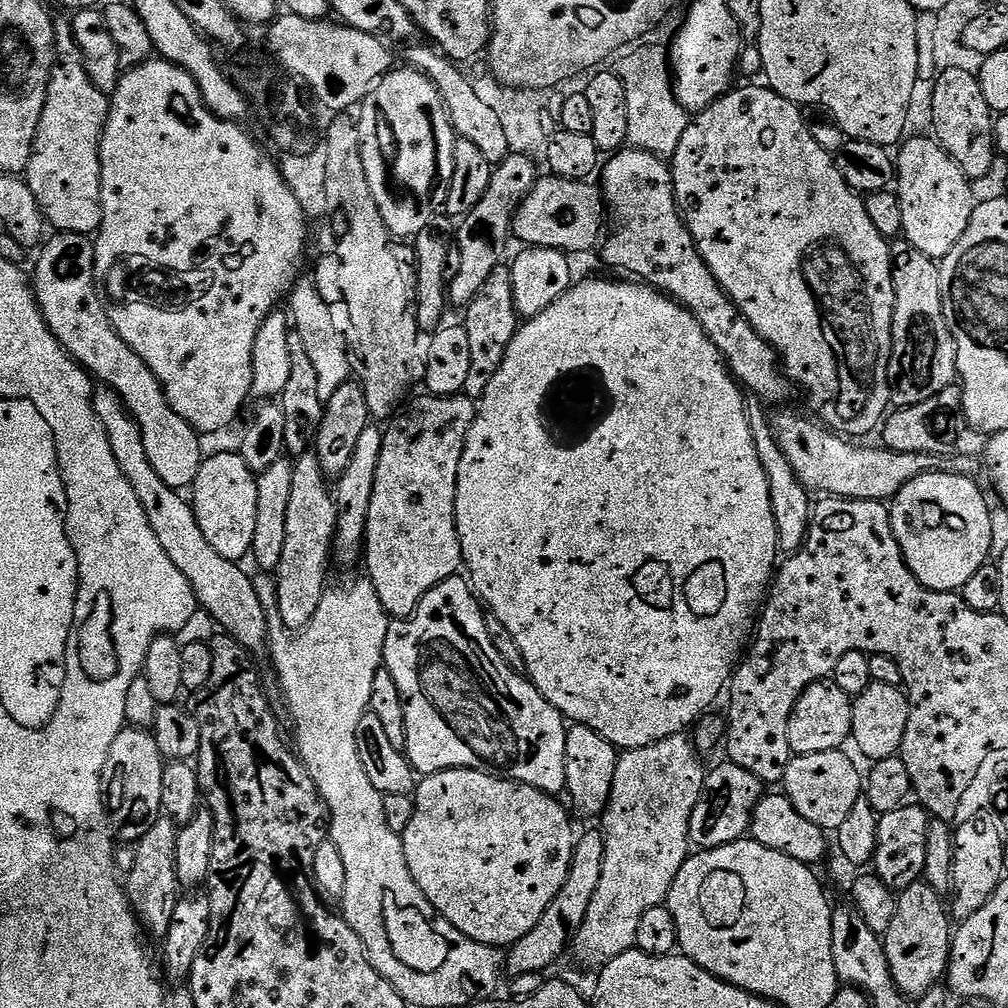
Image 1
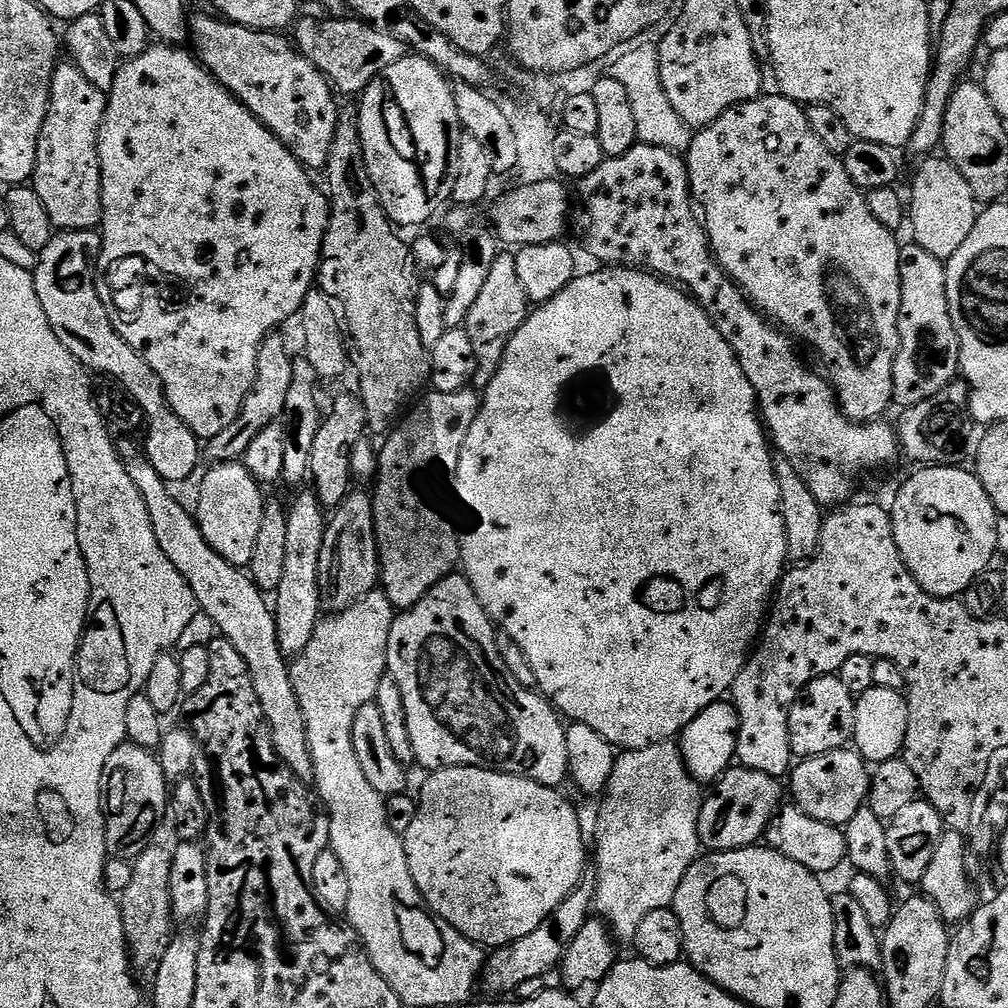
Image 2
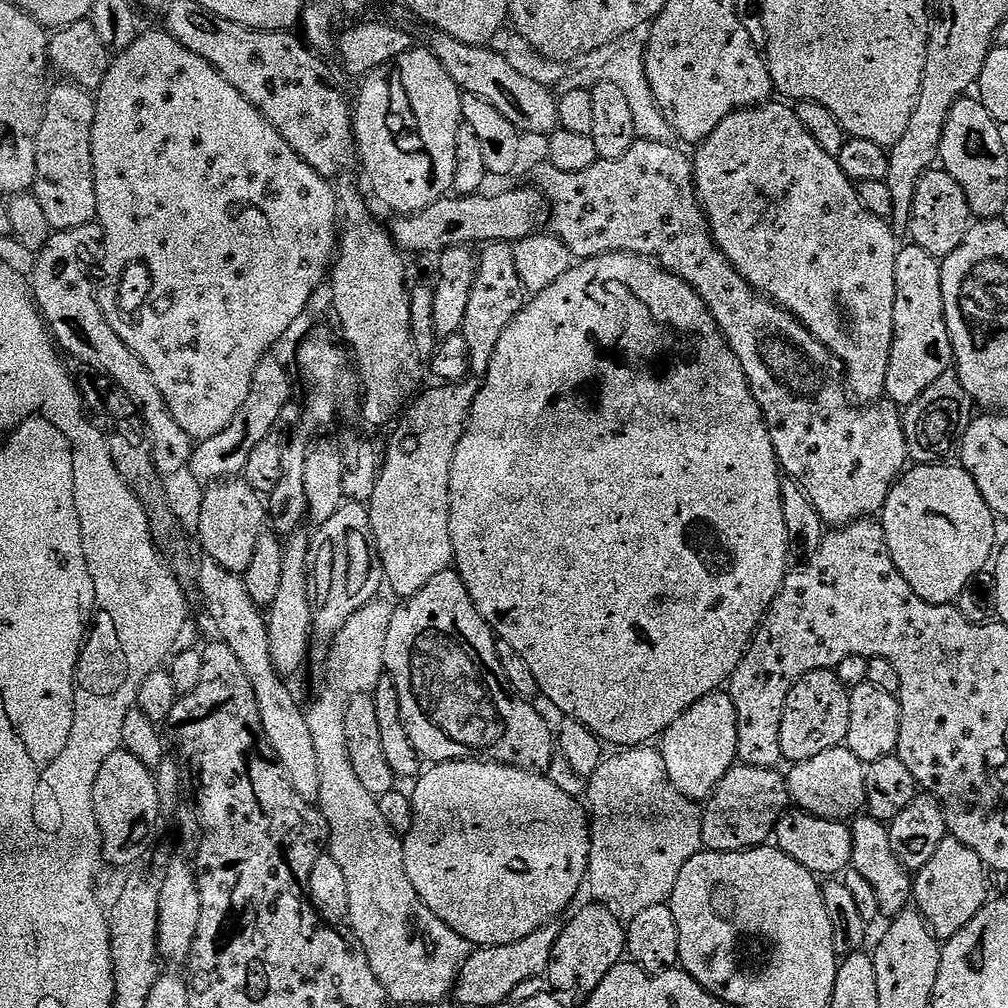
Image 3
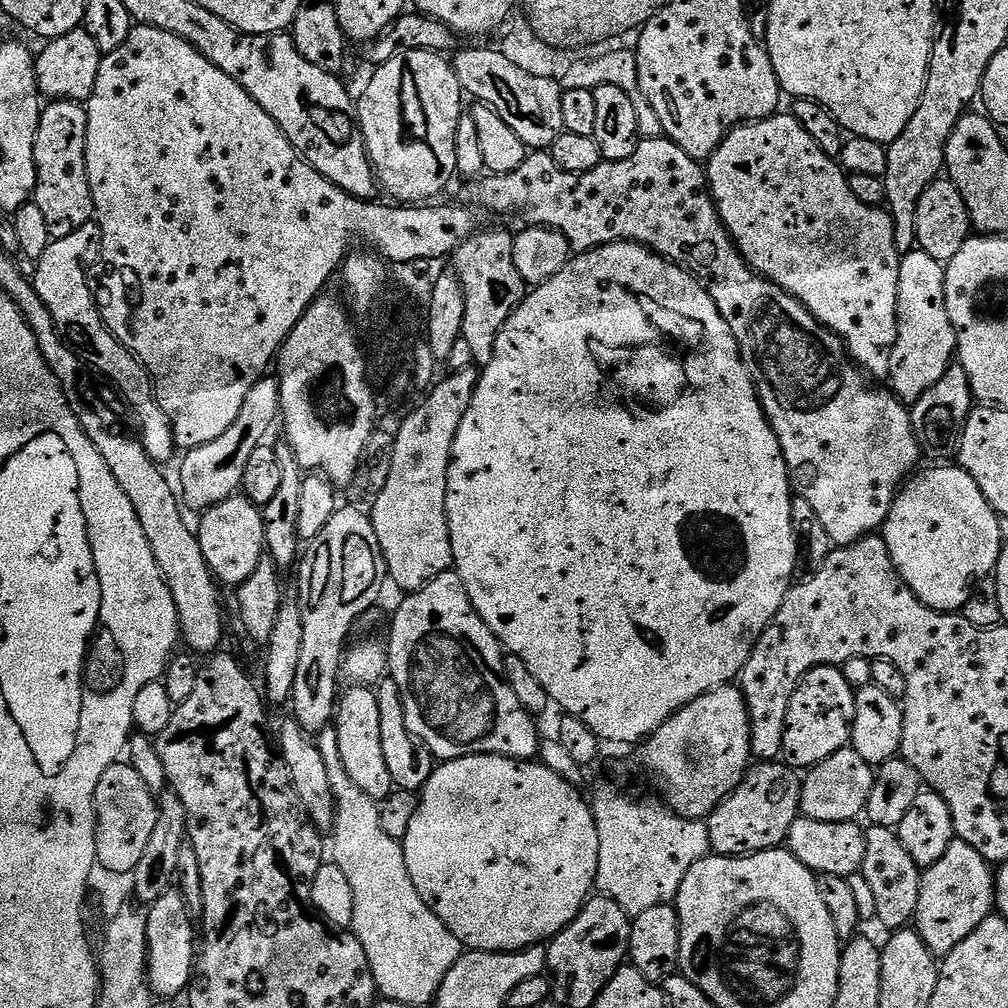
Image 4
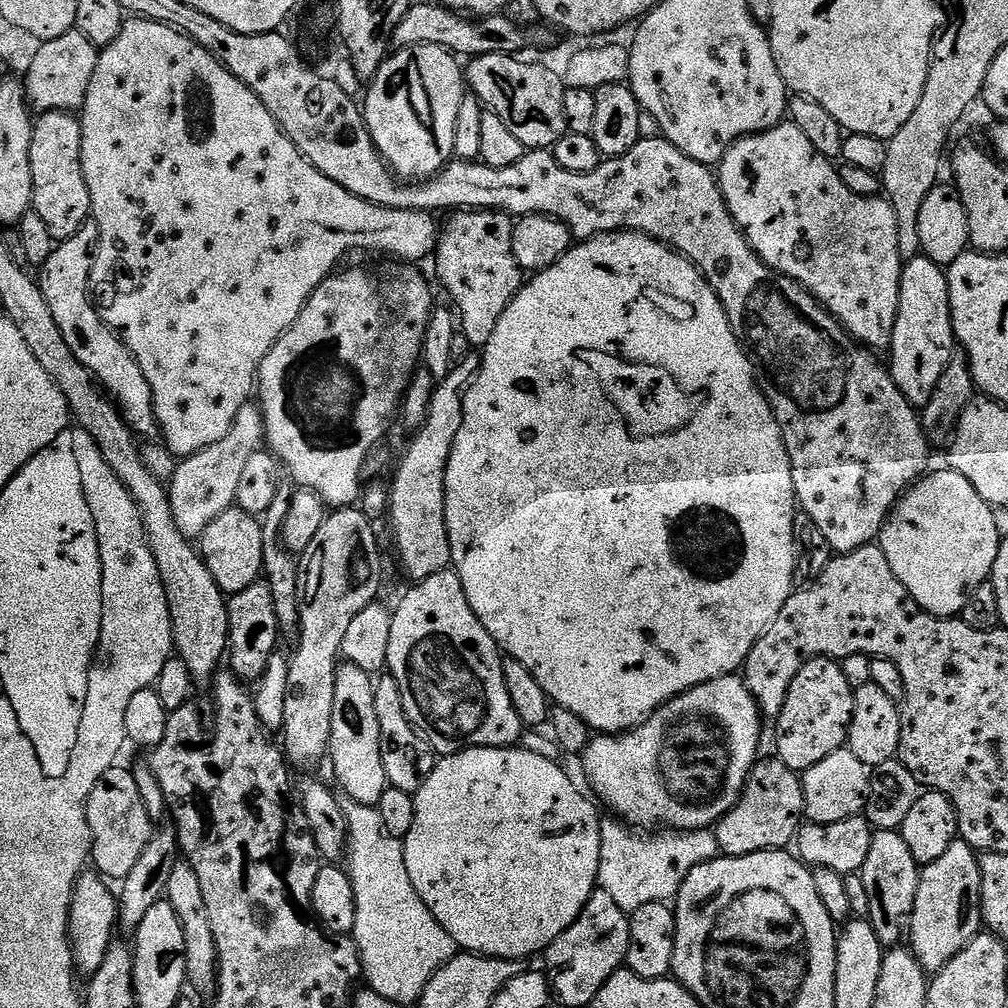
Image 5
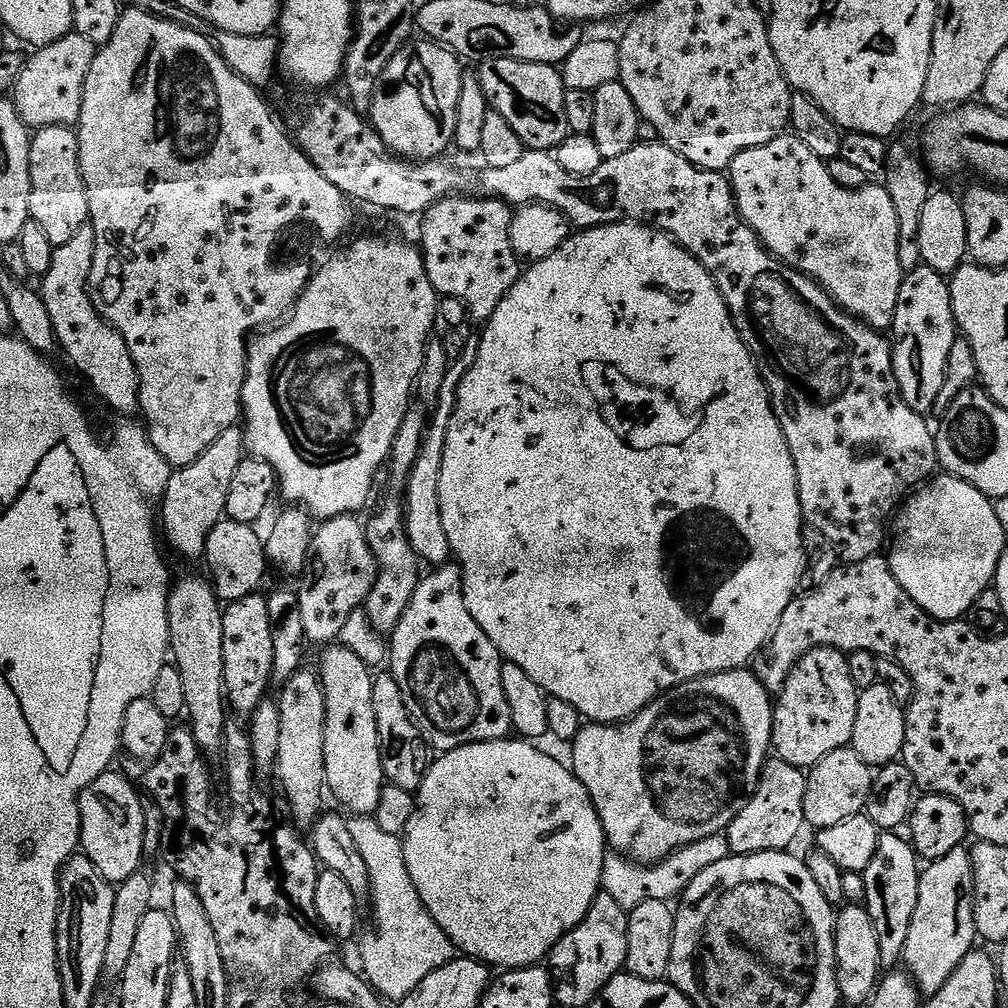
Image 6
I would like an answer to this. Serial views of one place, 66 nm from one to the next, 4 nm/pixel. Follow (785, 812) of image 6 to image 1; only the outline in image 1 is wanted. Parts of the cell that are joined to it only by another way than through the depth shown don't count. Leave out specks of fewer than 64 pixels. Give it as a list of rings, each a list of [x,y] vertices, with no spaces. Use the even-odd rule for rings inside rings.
[[[731,762],[723,763],[705,775],[704,789],[690,818],[688,838],[700,850],[726,846],[735,840],[745,839],[752,826],[754,810],[766,794],[766,785],[758,778],[754,778],[750,770],[742,770],[742,766]]]

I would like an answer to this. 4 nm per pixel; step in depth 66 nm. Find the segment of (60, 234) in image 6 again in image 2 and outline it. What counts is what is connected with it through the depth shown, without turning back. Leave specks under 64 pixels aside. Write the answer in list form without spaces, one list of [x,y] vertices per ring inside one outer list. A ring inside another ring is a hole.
[[[57,63],[50,86],[50,102],[38,138],[31,187],[35,188],[53,229],[86,232],[101,227],[104,211],[100,197],[100,159],[96,143],[104,117],[105,93],[78,66]]]

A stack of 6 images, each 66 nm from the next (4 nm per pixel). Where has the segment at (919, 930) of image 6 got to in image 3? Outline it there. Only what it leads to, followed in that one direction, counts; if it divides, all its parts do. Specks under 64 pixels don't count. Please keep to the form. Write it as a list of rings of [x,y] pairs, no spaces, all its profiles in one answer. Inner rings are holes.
[[[951,834],[945,835],[934,858],[930,858],[930,862],[915,873],[912,885],[914,904],[937,940],[943,942],[958,934],[958,930],[962,930],[962,926],[966,926],[966,922],[970,922],[970,918],[974,918],[974,914],[978,914],[978,910],[988,903],[987,875],[989,873],[982,858],[978,858],[970,846],[958,842]]]

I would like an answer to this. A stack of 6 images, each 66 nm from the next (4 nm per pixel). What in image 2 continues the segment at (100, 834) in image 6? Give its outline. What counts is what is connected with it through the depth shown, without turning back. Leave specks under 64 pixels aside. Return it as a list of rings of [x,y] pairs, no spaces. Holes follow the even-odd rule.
[[[125,742],[110,754],[104,767],[103,791],[112,797],[106,800],[106,842],[109,857],[133,861],[144,853],[148,835],[170,808],[170,781],[164,776],[155,751]]]

